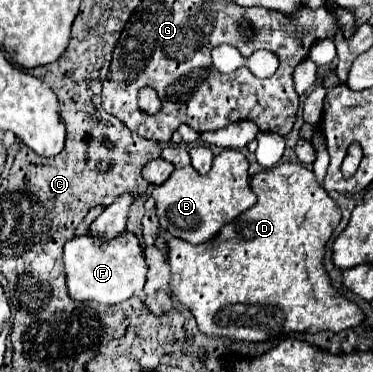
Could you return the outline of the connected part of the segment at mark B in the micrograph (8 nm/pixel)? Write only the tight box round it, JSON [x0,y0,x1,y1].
[152,149,256,243]

